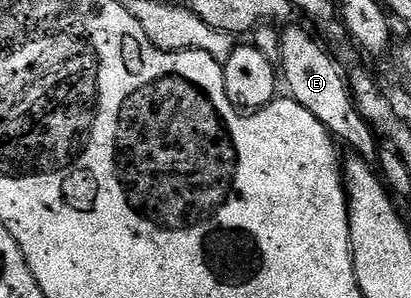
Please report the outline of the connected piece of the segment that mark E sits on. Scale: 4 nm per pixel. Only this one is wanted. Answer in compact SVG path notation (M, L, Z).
M290 28L281 33L282 56L280 76L289 99L295 100L316 122L320 122L329 130L335 141L350 147L349 151L364 162L377 165L380 151L380 140L373 128L360 114L354 105L354 97L350 95L350 86L344 75L344 68L337 64L312 37L298 28Z

